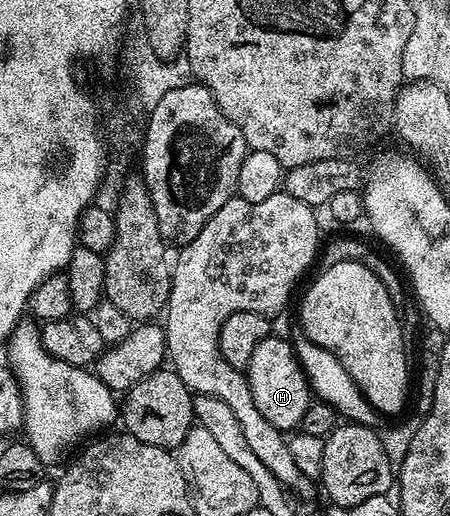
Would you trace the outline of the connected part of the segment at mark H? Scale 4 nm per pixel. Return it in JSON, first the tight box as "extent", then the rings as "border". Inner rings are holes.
{"extent":[247,336,311,432],"border":[[[270,336],[264,338],[255,352],[252,353],[247,377],[251,388],[251,396],[255,396],[255,408],[259,408],[259,412],[263,412],[263,417],[267,419],[267,424],[275,424],[275,428],[279,428],[283,432],[296,431],[302,425],[304,414],[309,410],[311,403],[311,391],[309,382],[305,378],[304,370],[297,361],[293,343],[288,337],[276,338],[276,336]]]}

